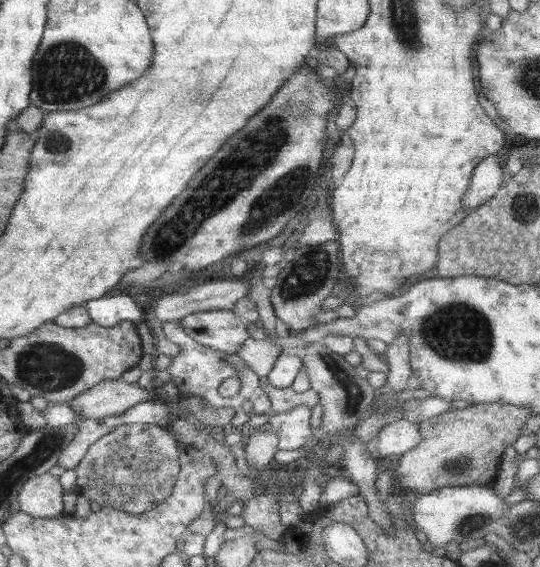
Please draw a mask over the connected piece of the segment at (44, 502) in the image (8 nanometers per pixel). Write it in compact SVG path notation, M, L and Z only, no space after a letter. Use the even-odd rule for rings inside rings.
M47 472L39 476L31 477L26 481L22 486L22 489L19 491L16 505L18 506L18 509L23 510L25 513L32 515L33 517L57 517L65 515L62 499L64 493L65 491L62 489L58 477Z

